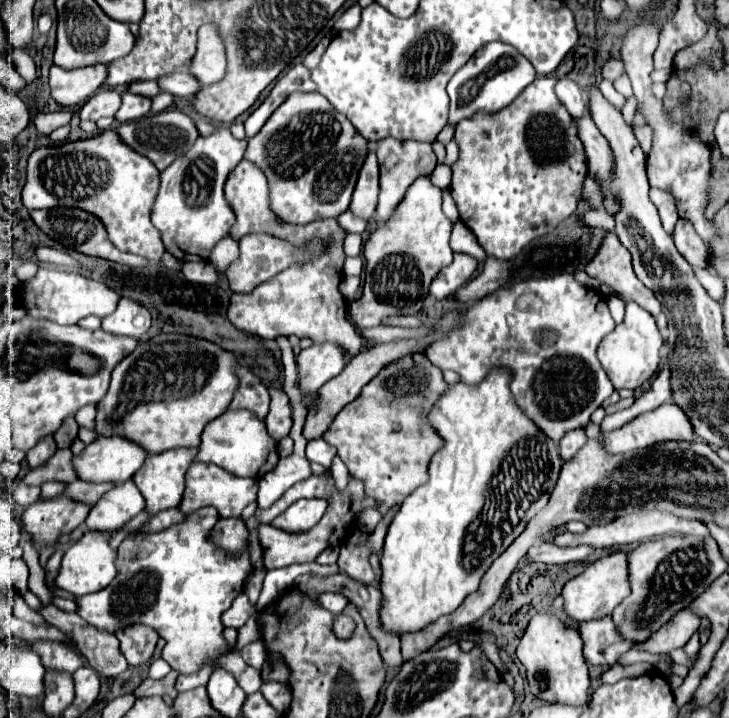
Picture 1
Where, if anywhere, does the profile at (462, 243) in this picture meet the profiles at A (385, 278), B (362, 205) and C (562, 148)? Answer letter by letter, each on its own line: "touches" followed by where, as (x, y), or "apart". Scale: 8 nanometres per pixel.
A: touches (449, 239)
B: apart
C: touches (475, 236)

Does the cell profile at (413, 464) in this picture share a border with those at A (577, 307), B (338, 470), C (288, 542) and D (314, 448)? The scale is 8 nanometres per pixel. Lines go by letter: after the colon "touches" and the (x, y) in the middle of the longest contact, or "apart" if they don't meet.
A: touches (432, 362)
B: touches (344, 463)
C: touches (365, 489)
D: touches (330, 444)

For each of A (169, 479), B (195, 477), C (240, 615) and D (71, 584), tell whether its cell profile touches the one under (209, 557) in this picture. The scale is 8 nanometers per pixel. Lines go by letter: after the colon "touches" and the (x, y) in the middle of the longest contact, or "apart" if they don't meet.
A: touches (164, 509)
B: touches (190, 512)
C: touches (229, 607)
D: touches (109, 583)

